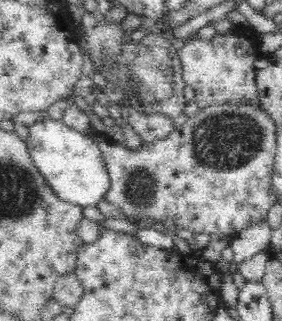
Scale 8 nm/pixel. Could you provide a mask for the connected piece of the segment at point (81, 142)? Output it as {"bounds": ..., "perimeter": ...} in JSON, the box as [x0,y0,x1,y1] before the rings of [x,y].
{"bounds":[27,119,111,206],"perimeter":[[[45,119],[30,127],[27,145],[36,166],[60,198],[77,206],[97,206],[111,187],[111,178],[97,136],[69,127],[60,119]]]}

